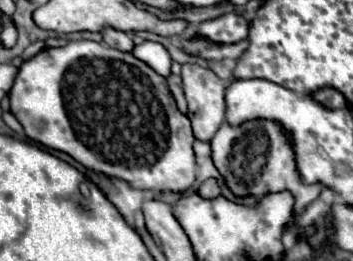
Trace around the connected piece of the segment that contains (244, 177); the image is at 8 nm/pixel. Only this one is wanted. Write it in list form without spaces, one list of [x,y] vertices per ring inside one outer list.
[[[251,119],[241,125],[223,123],[223,127],[219,127],[219,131],[215,133],[215,139],[211,139],[211,149],[215,167],[237,197],[245,197],[245,193],[253,197],[263,197],[271,191],[289,189],[297,201],[295,213],[301,213],[321,193],[319,183],[305,185],[303,179],[299,179],[299,171],[295,171],[295,151],[291,147],[291,137],[275,121]]]

